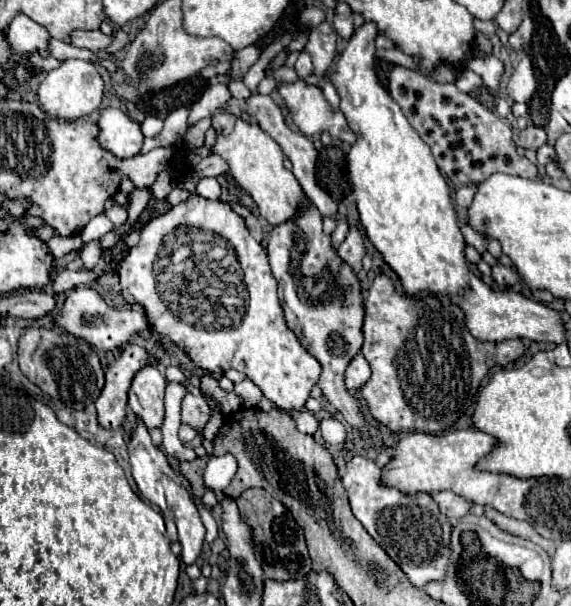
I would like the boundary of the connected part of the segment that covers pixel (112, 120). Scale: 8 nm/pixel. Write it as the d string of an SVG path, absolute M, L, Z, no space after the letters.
M107 108L101 112L99 120L99 144L113 152L119 158L129 158L141 152L143 134L141 126L133 122L127 114L115 108Z

